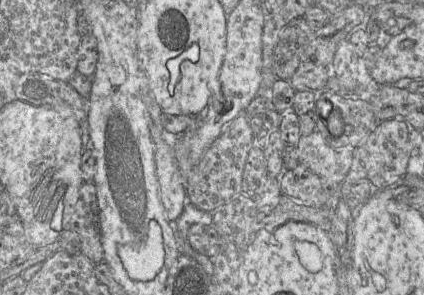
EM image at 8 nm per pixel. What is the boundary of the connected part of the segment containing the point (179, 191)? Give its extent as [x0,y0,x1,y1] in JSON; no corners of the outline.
[155,139,188,224]

